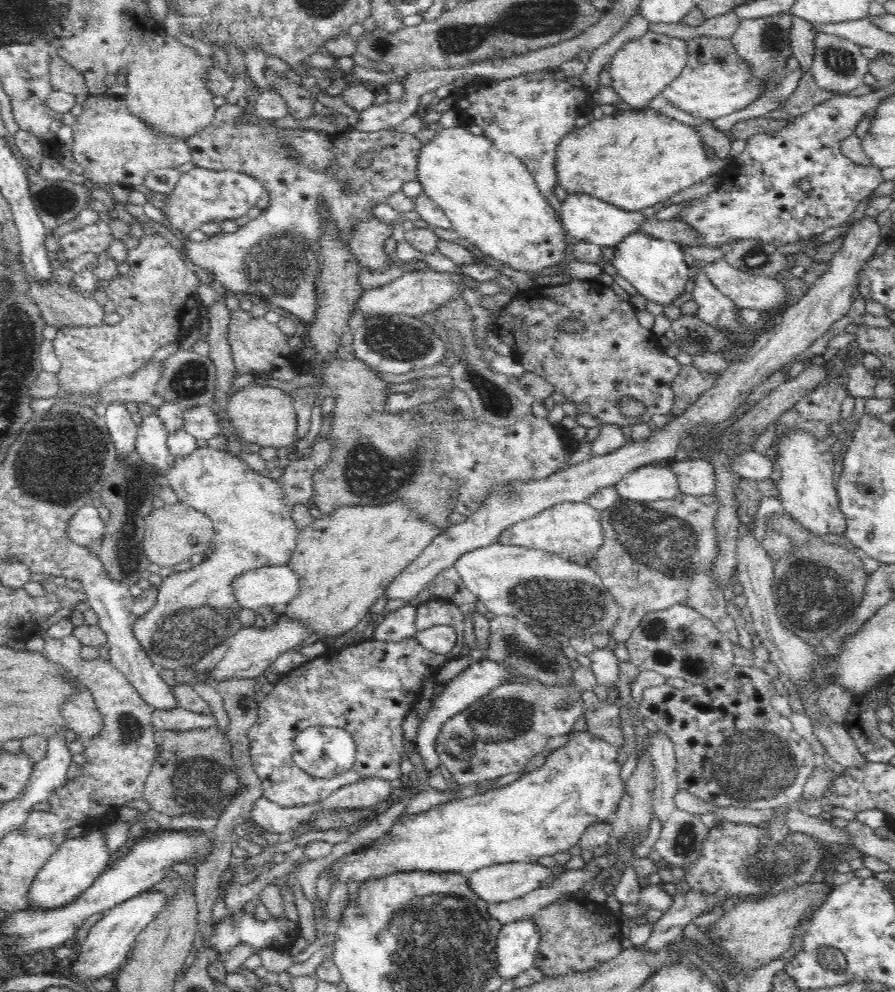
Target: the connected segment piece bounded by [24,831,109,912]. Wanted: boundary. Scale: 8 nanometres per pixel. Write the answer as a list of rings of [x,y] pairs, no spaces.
[[[88,832],[90,836],[68,839],[50,857],[50,860],[40,867],[33,883],[25,892],[25,910],[29,912],[56,912],[72,906],[88,888],[96,882],[100,874],[108,869],[108,850],[104,845],[104,832]]]

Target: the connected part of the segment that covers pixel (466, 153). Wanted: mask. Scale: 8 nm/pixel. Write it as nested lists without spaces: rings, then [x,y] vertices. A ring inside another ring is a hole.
[[[441,126],[433,137],[433,139],[426,144],[422,144],[419,154],[417,156],[416,167],[416,180],[420,182],[423,188],[423,194],[429,198],[434,205],[441,208],[451,222],[455,226],[455,231],[460,234],[464,239],[467,239],[472,245],[479,249],[482,253],[488,257],[493,258],[496,261],[500,261],[502,264],[509,266],[512,269],[522,272],[540,272],[542,269],[548,266],[558,266],[563,261],[563,256],[566,248],[566,232],[563,229],[563,222],[558,219],[558,215],[548,204],[548,196],[536,186],[533,176],[528,172],[528,169],[511,154],[504,153],[498,150],[492,145],[488,137],[482,134],[474,134],[470,128],[461,126]]]

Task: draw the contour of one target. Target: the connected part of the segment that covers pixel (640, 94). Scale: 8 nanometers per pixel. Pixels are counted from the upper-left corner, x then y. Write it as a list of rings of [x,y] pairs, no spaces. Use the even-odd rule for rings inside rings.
[[[647,30],[644,34],[632,37],[622,43],[622,46],[612,55],[608,71],[612,77],[612,87],[620,98],[630,106],[642,108],[661,94],[661,90],[682,74],[690,60],[688,41],[672,38]]]

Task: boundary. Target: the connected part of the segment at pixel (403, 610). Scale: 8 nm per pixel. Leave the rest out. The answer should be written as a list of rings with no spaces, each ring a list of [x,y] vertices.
[[[408,604],[390,612],[375,629],[375,639],[380,642],[402,642],[417,632],[417,605]]]

